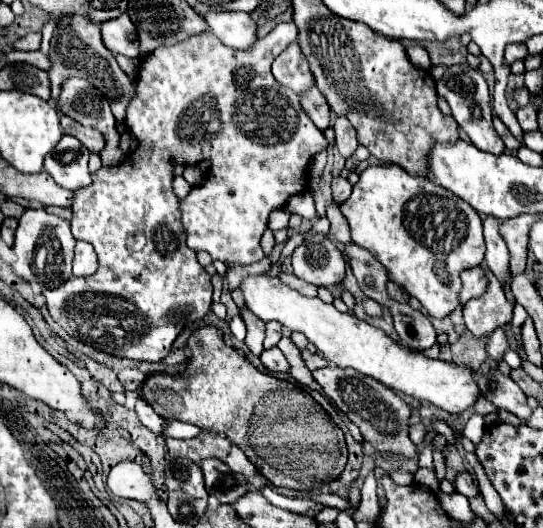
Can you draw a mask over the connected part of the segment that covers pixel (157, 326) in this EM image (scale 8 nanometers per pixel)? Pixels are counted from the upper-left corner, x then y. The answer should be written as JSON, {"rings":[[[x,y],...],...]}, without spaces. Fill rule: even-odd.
{"rings":[[[293,22],[275,26],[273,32],[259,38],[249,50],[233,50],[221,44],[213,34],[201,32],[173,46],[161,46],[143,58],[137,94],[129,102],[125,118],[127,128],[139,140],[137,150],[129,156],[129,162],[101,166],[93,174],[93,184],[75,192],[71,232],[77,240],[93,244],[99,254],[99,268],[89,278],[71,278],[43,292],[53,320],[69,336],[113,356],[161,362],[171,352],[185,322],[201,320],[211,306],[211,276],[197,262],[195,252],[205,250],[215,260],[241,264],[253,264],[265,256],[259,240],[267,230],[269,214],[285,206],[291,196],[305,192],[313,154],[327,148],[323,132],[317,130],[305,114],[299,98],[289,94],[285,86],[277,86],[271,74],[273,60],[295,40],[297,26]],[[201,160],[211,160],[205,182],[195,186],[187,198],[179,202],[171,190],[174,167],[196,165]],[[93,294],[107,294],[111,298],[93,298]]]}

